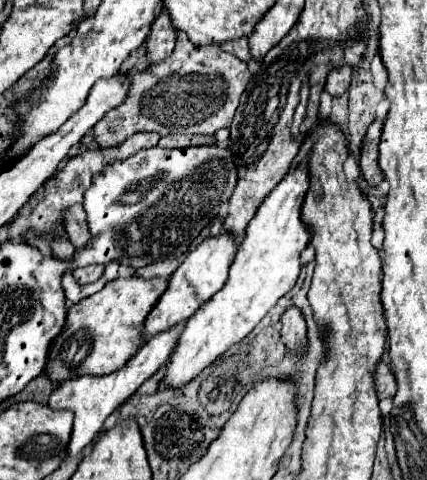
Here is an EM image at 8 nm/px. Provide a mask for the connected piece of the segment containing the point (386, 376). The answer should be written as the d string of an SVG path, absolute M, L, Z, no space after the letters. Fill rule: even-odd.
M379 363L379 367L377 367L375 385L377 385L377 391L379 391L381 399L393 399L395 397L397 381L395 381L395 375L393 375L391 367L387 367L385 363Z

